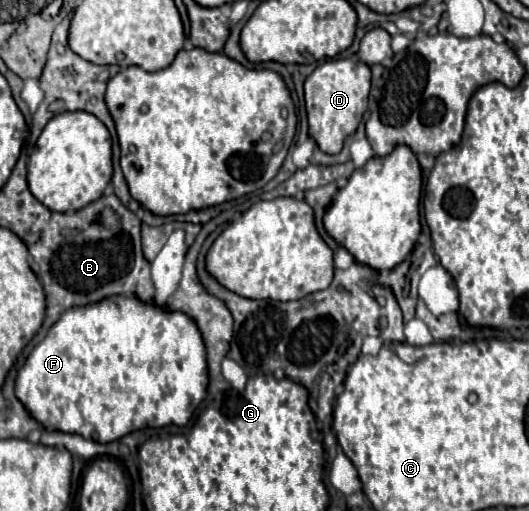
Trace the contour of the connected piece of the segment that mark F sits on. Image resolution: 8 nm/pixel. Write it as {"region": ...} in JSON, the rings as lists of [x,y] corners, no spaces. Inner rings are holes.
{"region":[[[110,297],[62,313],[22,365],[16,379],[16,397],[46,431],[82,433],[84,423],[88,423],[94,429],[94,441],[112,443],[146,427],[184,427],[206,397],[206,369],[204,341],[188,315],[168,313],[154,303]]]}

